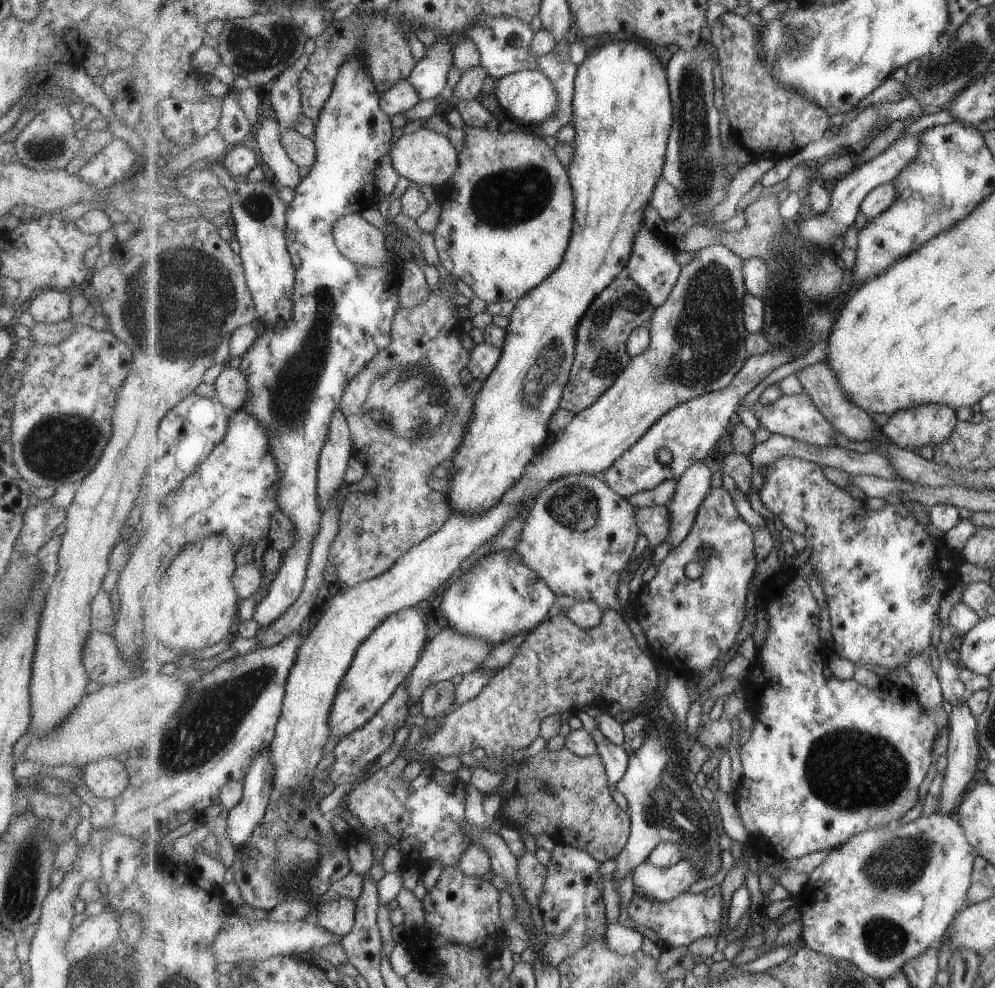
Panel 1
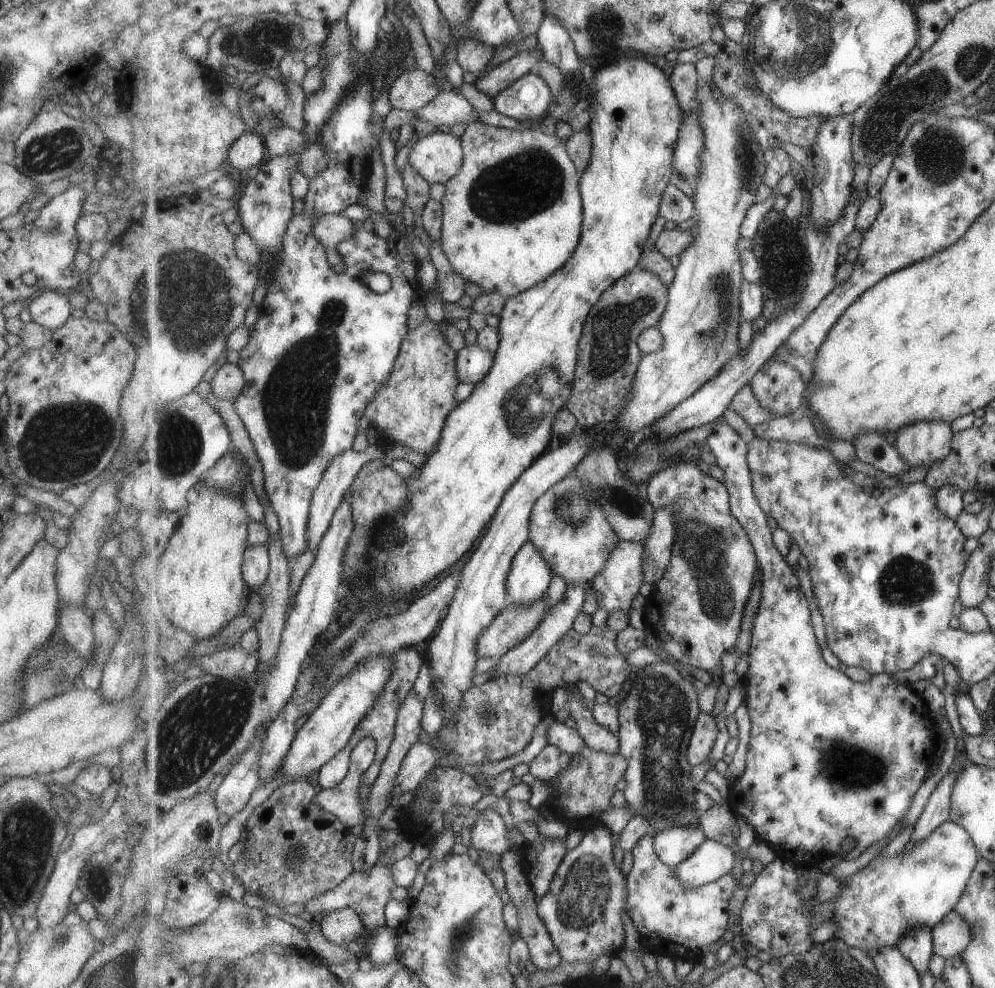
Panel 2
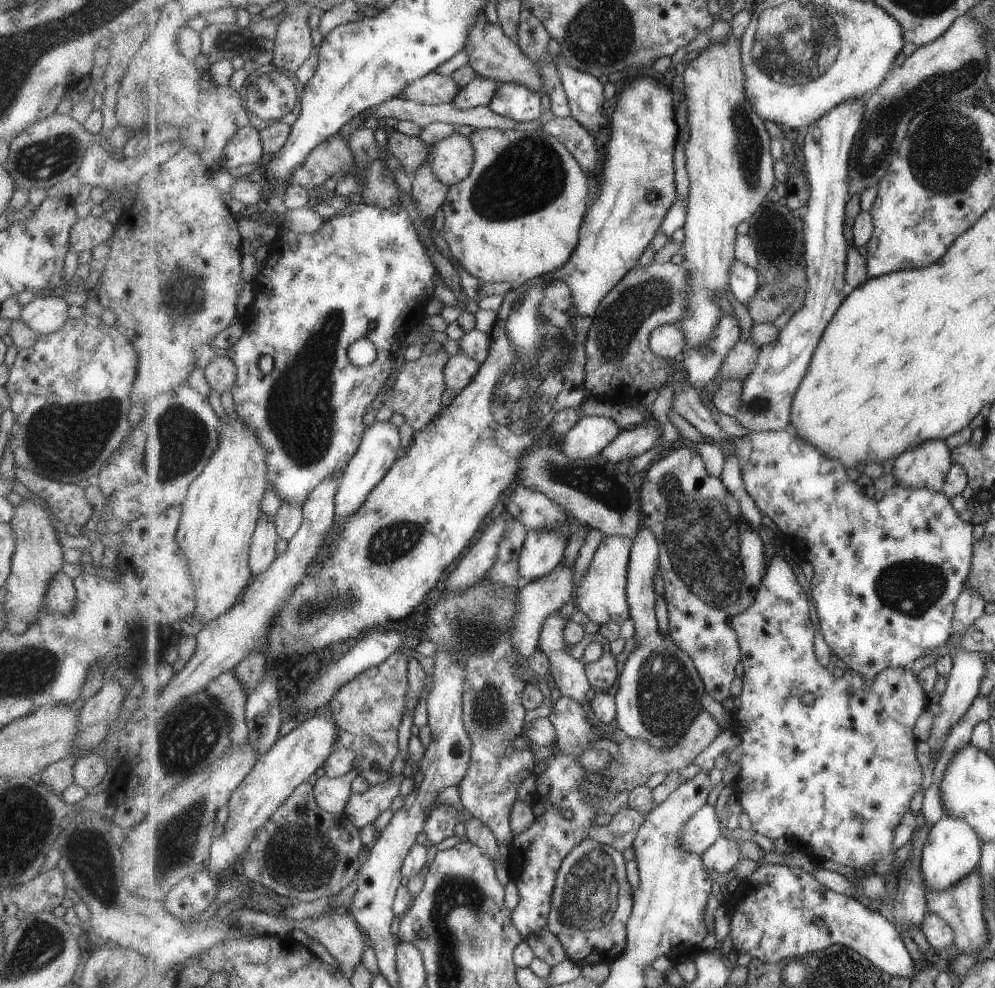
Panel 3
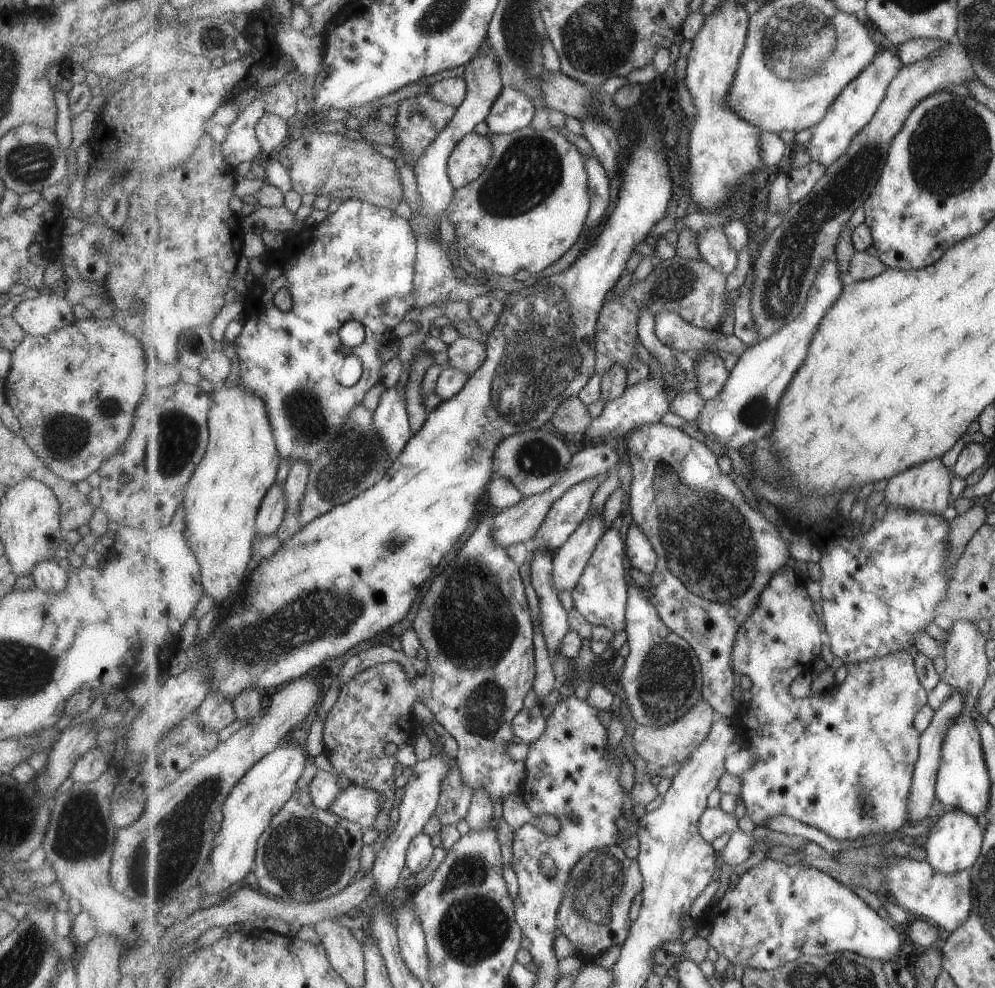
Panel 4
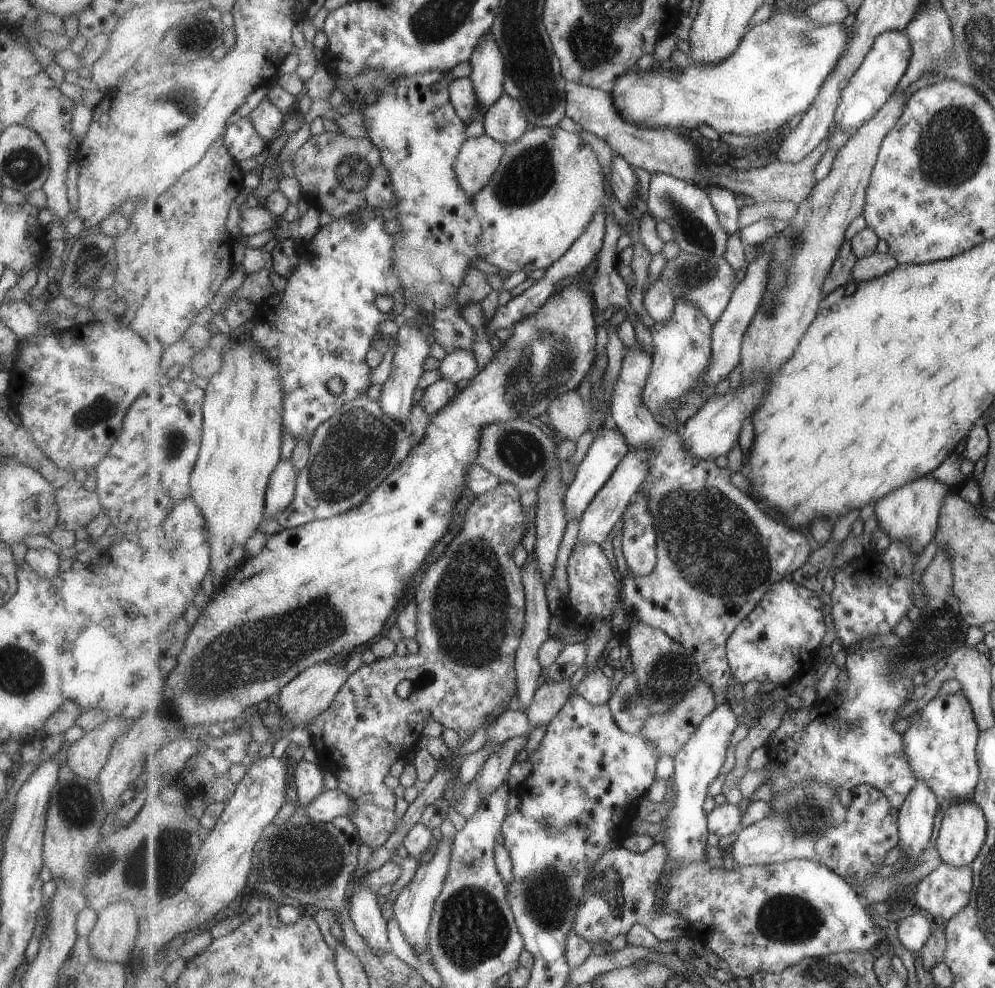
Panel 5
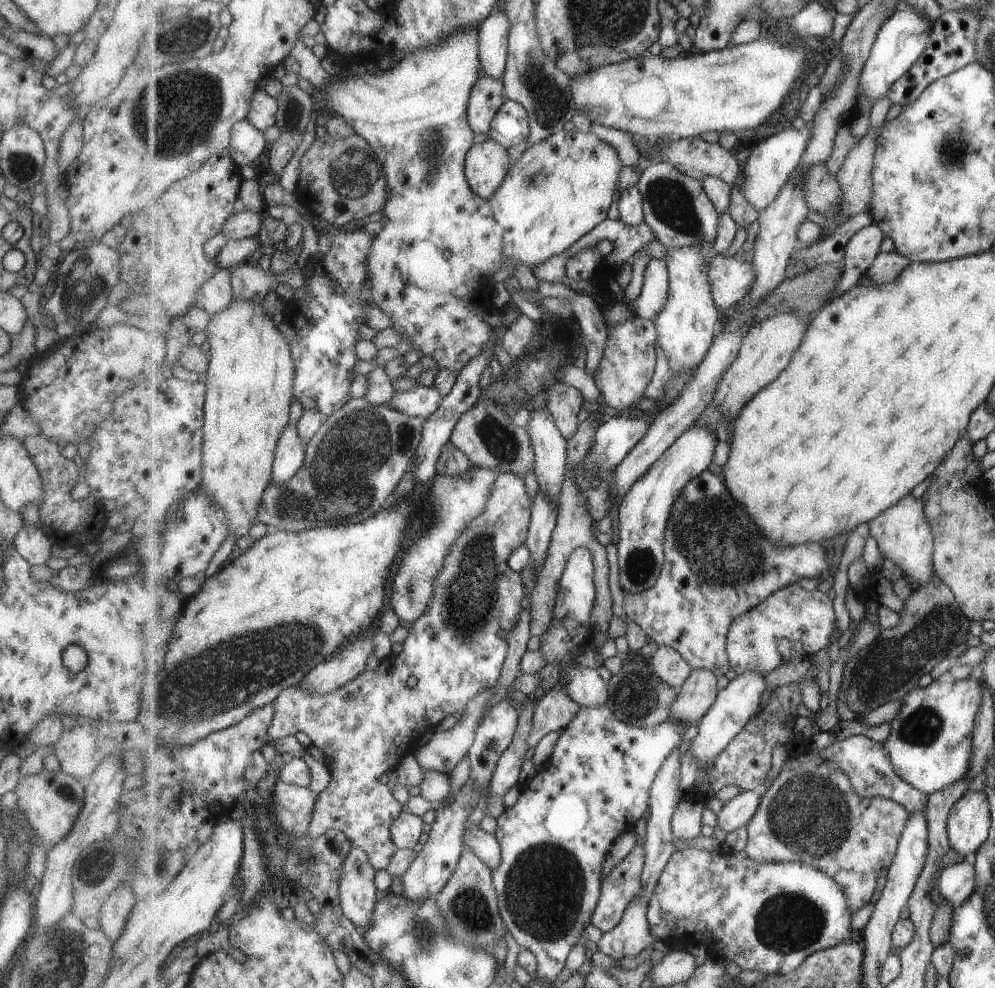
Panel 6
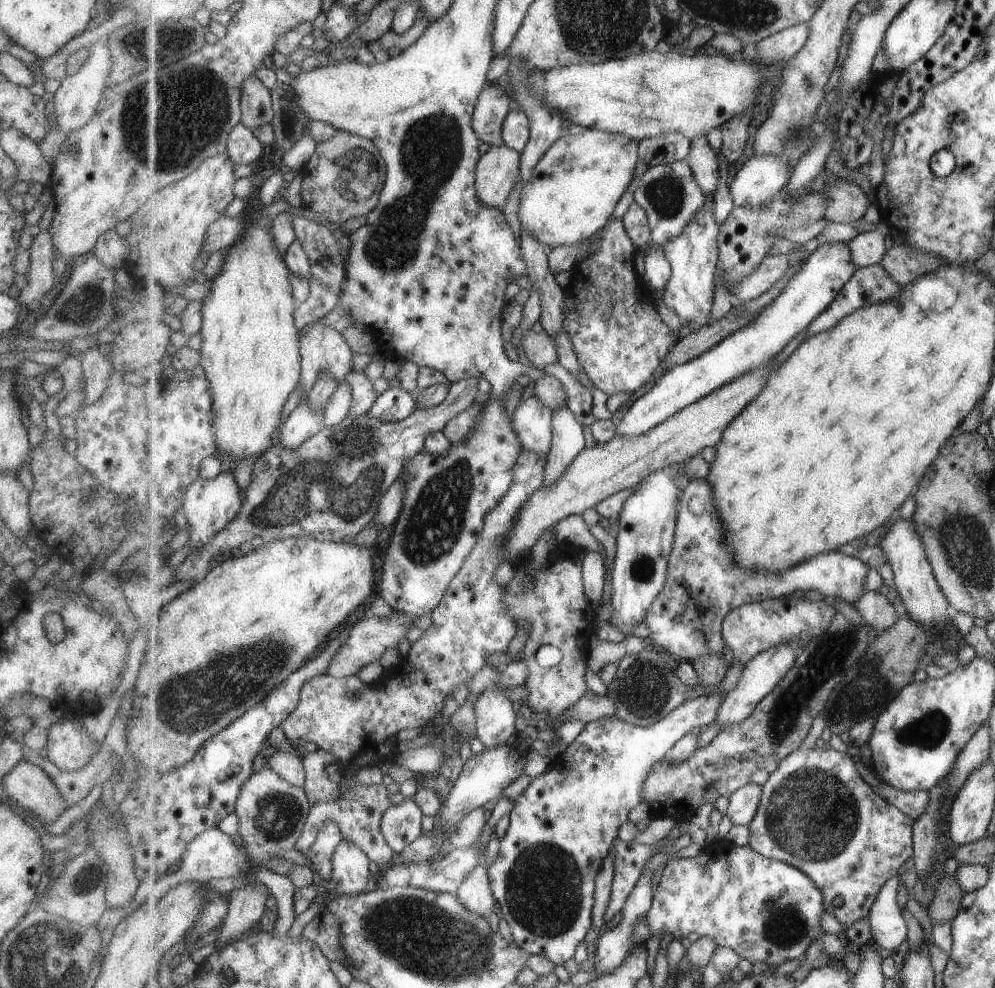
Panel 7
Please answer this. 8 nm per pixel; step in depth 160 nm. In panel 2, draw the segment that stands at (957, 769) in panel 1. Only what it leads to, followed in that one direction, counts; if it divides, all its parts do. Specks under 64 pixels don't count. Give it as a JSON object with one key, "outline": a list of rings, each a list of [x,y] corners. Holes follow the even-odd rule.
{"outline":[[[962,768],[945,774],[937,788],[931,793],[928,803],[913,827],[913,832],[907,843],[909,847],[923,843],[936,828],[950,820],[952,784],[956,776],[960,776]]]}

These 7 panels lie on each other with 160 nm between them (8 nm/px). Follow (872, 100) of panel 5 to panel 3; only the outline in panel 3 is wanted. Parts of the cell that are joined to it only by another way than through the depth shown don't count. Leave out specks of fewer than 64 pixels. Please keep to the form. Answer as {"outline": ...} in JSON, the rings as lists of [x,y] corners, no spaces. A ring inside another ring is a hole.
{"outline":[[[871,92],[865,98],[853,98],[845,104],[839,104],[807,129],[804,156],[811,198],[802,222],[809,292],[803,310],[799,310],[799,314],[789,320],[787,328],[781,330],[773,344],[761,347],[755,370],[743,381],[741,412],[734,418],[750,432],[786,430],[791,425],[793,400],[799,392],[799,386],[805,380],[827,326],[852,292],[846,280],[850,247],[845,237],[846,210],[851,192],[849,162],[855,136],[864,122],[867,100],[873,94]]]}

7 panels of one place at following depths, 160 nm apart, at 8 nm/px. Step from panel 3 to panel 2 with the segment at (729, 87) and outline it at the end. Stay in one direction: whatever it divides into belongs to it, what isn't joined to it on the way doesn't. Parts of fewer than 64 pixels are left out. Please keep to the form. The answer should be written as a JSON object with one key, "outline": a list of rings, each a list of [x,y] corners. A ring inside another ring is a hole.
{"outline":[[[712,76],[712,83],[707,84],[705,80],[699,80],[698,93],[696,94],[696,102],[700,114],[700,123],[705,133],[705,146],[700,156],[701,168],[700,177],[694,185],[694,208],[695,216],[693,216],[697,223],[691,229],[694,234],[694,243],[690,244],[687,250],[684,250],[680,254],[679,264],[676,267],[676,275],[674,281],[670,284],[670,292],[668,296],[668,305],[662,319],[658,322],[658,326],[664,336],[664,347],[656,353],[649,353],[644,355],[643,360],[640,362],[634,383],[633,383],[633,394],[628,399],[628,407],[623,411],[619,418],[617,418],[617,426],[620,430],[623,430],[626,434],[637,432],[640,428],[645,426],[653,426],[662,416],[665,416],[670,410],[673,410],[680,402],[683,402],[686,398],[693,396],[708,380],[711,380],[714,376],[717,376],[721,369],[735,356],[738,355],[739,349],[739,326],[744,321],[742,317],[740,296],[742,295],[742,284],[745,282],[744,272],[742,269],[741,252],[738,247],[740,236],[739,228],[749,212],[749,208],[755,204],[757,200],[757,190],[759,186],[765,182],[765,173],[767,170],[766,161],[766,149],[762,144],[759,144],[758,138],[754,135],[752,124],[748,121],[746,112],[741,108],[741,105],[735,100],[726,97],[726,94],[715,84],[714,76]]]}

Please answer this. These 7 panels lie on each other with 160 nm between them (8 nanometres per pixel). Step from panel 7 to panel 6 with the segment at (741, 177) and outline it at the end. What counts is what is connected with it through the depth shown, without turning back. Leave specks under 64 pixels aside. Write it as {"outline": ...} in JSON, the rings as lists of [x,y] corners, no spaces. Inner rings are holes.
{"outline":[[[815,117],[807,122],[804,128],[785,128],[784,131],[764,140],[752,150],[750,157],[744,167],[744,197],[760,212],[765,210],[769,204],[775,202],[775,198],[781,193],[783,186],[789,181],[795,168],[801,164],[801,158],[805,150],[811,144],[815,128]]]}

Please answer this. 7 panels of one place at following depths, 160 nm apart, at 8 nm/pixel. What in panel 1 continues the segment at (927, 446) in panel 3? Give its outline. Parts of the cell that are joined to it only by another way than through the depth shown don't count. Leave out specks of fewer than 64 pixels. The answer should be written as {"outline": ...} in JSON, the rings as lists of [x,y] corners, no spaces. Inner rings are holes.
{"outline":[[[930,403],[919,404],[914,408],[895,412],[881,430],[894,445],[918,452],[921,447],[931,445],[934,448],[937,444],[945,442],[951,436],[951,432],[954,431],[955,424],[958,424],[955,409],[951,408],[949,404]]]}

